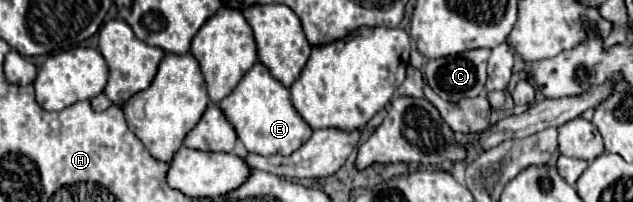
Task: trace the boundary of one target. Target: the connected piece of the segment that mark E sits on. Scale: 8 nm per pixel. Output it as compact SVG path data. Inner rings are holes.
M257 62L241 78L237 88L227 98L223 98L219 106L225 112L225 116L231 120L231 124L235 126L239 140L253 154L289 156L295 150L299 150L299 146L305 144L313 134L311 126L293 108L289 88L285 88L279 80L275 80L261 62Z

